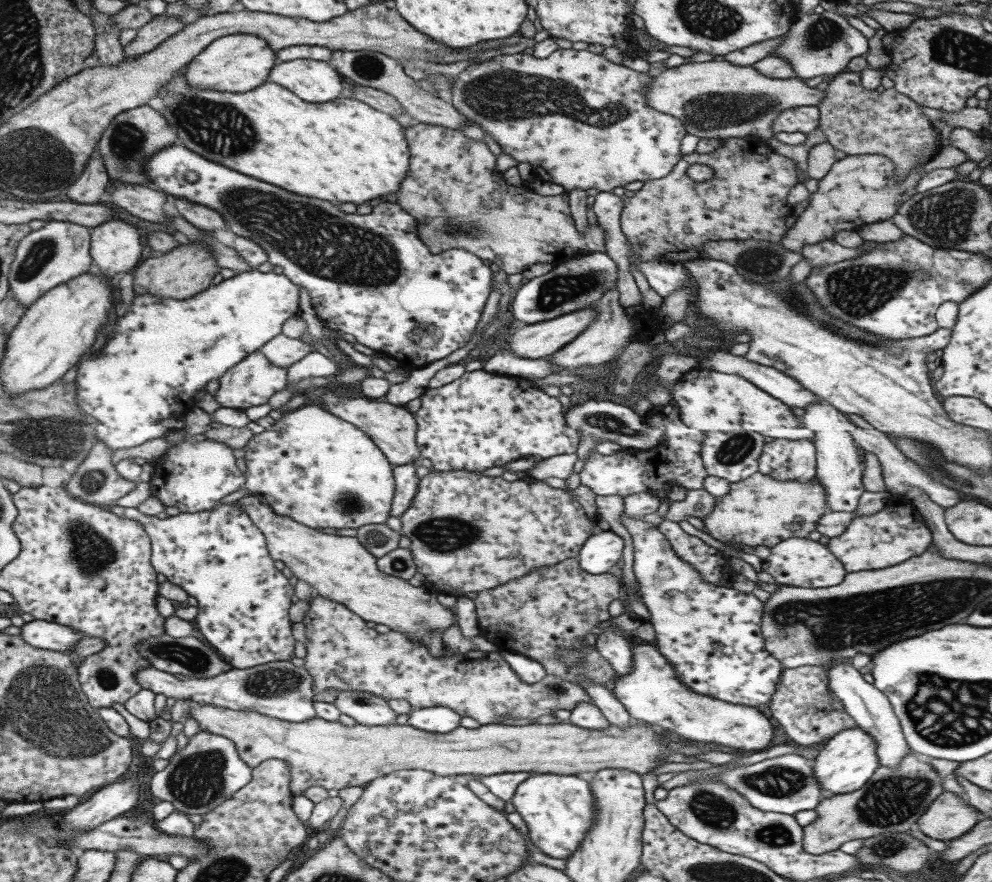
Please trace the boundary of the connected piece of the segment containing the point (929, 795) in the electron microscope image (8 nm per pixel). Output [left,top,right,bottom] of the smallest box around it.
[803,753,944,855]

